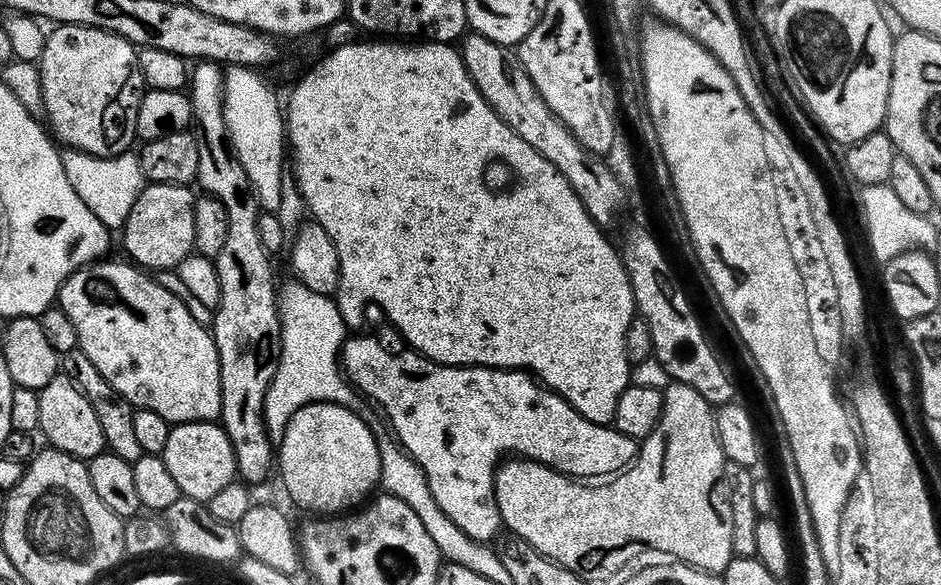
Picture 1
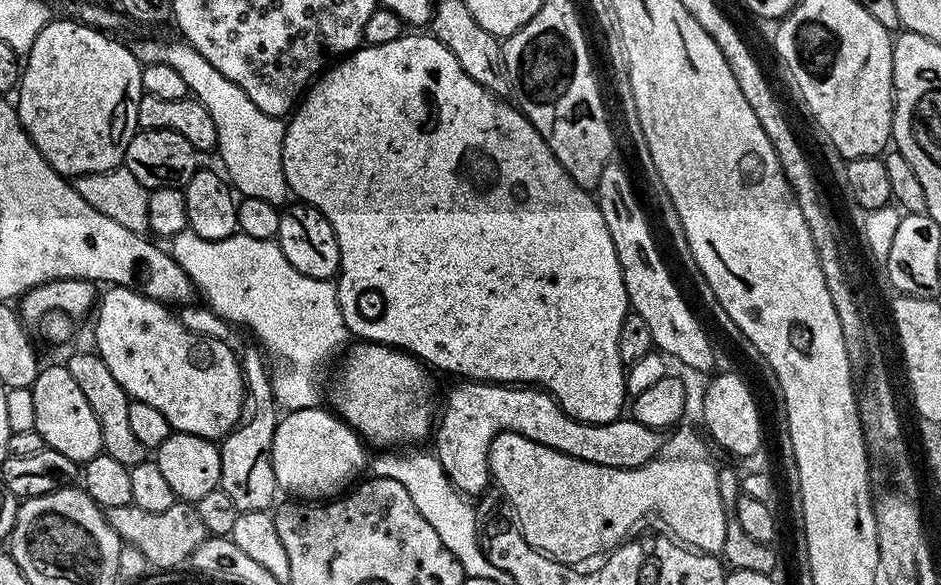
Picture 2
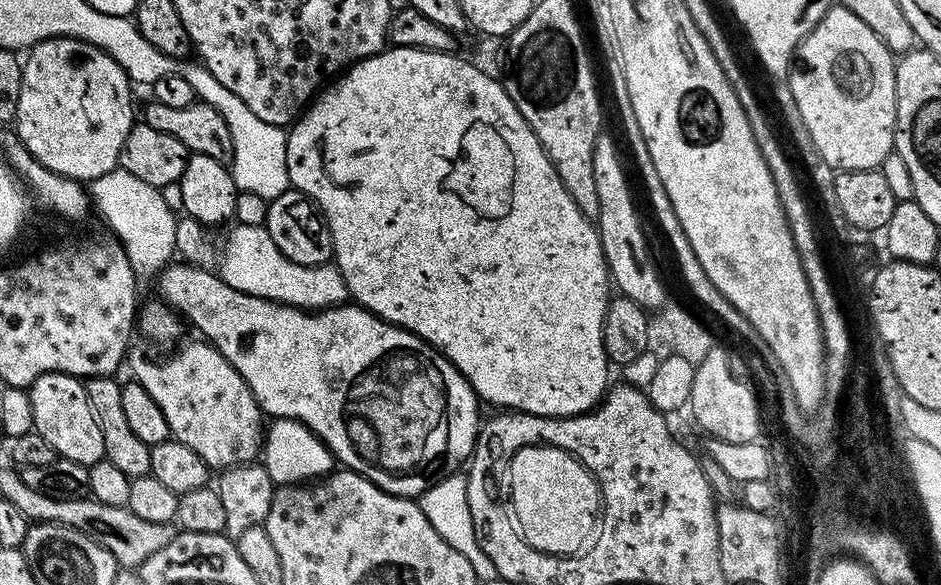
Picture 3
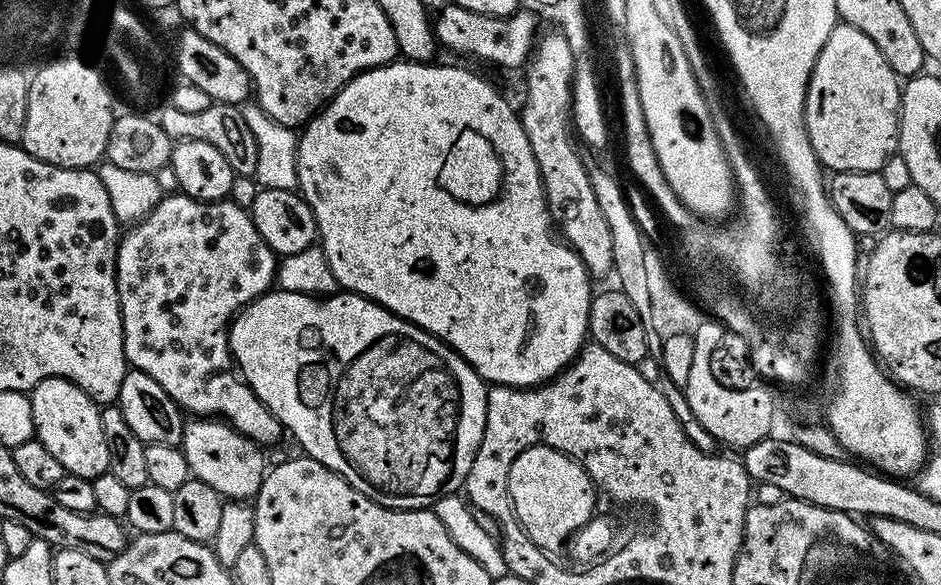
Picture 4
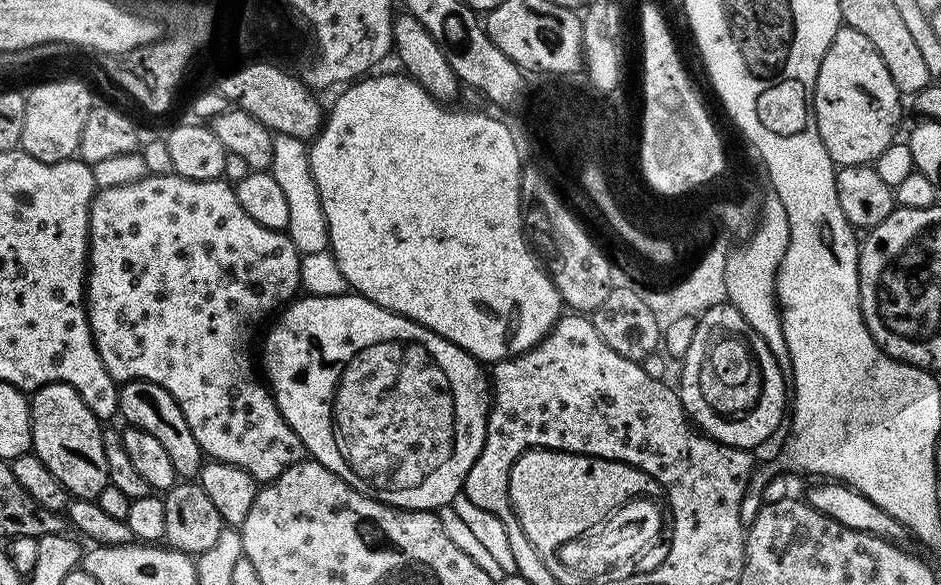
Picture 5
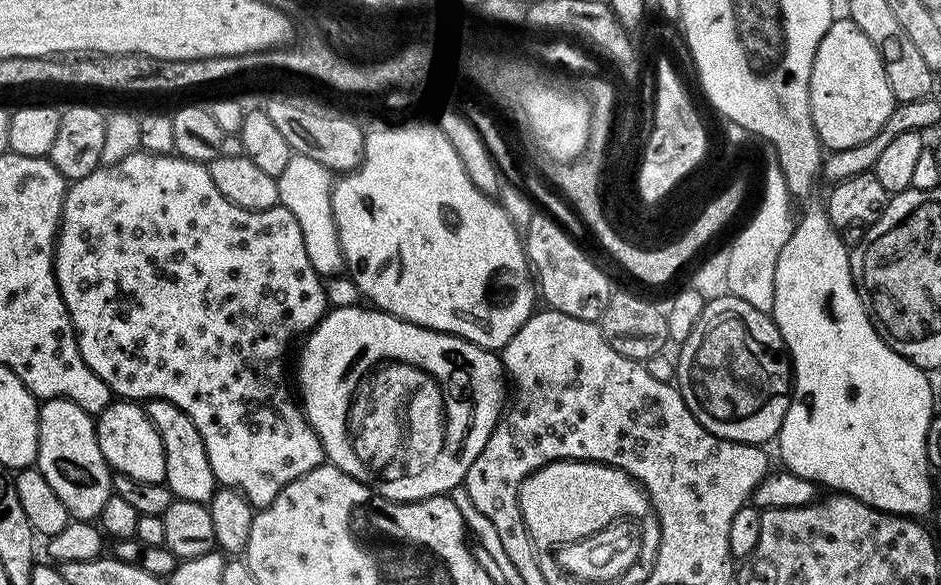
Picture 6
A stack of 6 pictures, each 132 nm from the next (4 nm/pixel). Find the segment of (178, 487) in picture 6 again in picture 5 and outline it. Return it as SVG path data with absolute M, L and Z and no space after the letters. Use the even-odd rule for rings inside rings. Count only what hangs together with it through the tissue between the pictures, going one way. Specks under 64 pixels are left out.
M125 380L119 385L119 390L119 415L125 416L131 427L146 430L146 434L154 434L154 438L158 438L166 454L170 454L170 462L174 465L177 477L199 477L206 457L198 446L198 438L194 438L194 430L190 430L190 425L186 423L186 414L182 414L182 406L178 406L178 402L174 402L174 398L154 382Z

